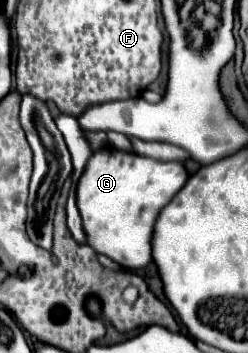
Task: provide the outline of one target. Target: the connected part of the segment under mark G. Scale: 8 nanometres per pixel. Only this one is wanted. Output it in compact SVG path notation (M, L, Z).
M114 147L96 151L78 181L78 209L88 235L88 245L126 269L140 269L152 263L154 223L166 203L184 187L188 173L178 161L156 161Z

